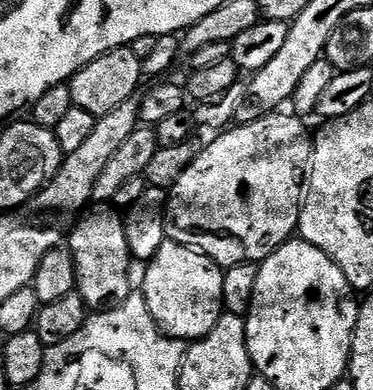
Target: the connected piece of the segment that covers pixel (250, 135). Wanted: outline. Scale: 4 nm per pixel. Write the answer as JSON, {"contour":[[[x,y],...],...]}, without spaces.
{"contour":[[[277,111],[268,114],[266,117],[259,117],[248,125],[236,125],[227,131],[221,132],[213,139],[209,145],[205,144],[201,148],[198,159],[186,167],[185,173],[174,183],[166,197],[166,208],[164,211],[164,236],[169,241],[190,247],[202,255],[206,255],[215,265],[224,269],[229,269],[235,265],[246,265],[249,263],[259,263],[265,261],[270,254],[278,247],[282,247],[297,232],[300,224],[300,207],[302,204],[302,190],[306,185],[306,174],[309,165],[312,163],[312,142],[313,138],[308,137],[308,129],[301,118],[288,111]]]}

